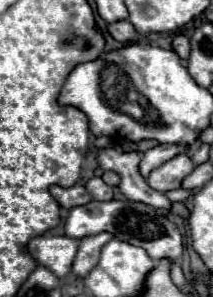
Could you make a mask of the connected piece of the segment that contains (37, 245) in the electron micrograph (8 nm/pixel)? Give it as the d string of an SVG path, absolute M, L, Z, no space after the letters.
M40 235L28 243L28 253L48 267L58 279L64 279L72 271L76 249L78 241L66 235Z

